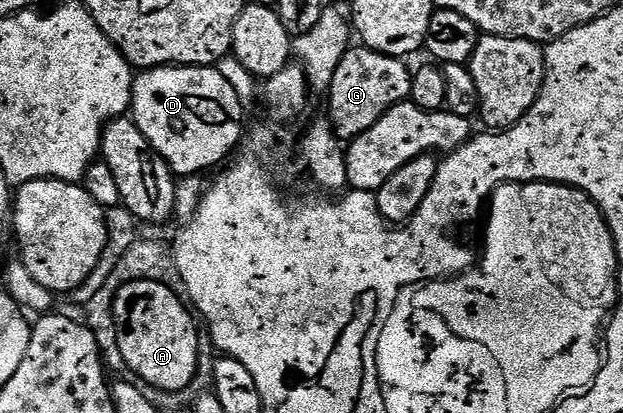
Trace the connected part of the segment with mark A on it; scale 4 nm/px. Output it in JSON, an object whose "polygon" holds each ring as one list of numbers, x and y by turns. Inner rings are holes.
{"polygon":[[133,281,130,284,124,285,114,298,113,318,118,328,119,349,122,350,123,358,126,359,129,369,139,378,145,379,154,390,161,391,162,388,165,392,181,392,197,376,197,363,201,360,201,340,197,337,197,324,193,321,194,313,192,311,189,313,188,310,185,309,186,301,184,299,181,301,181,299,182,297,174,292,173,289,167,287,166,284,151,281]]}

